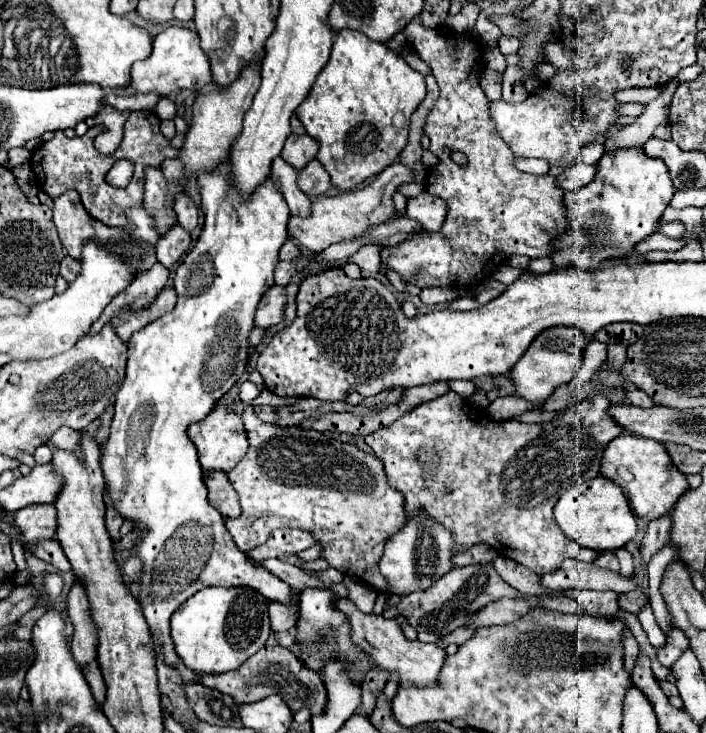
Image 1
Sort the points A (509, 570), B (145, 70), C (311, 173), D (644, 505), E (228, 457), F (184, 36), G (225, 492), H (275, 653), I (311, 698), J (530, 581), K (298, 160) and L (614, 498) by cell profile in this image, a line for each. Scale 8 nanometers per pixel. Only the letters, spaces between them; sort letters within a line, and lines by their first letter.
A J
B F
C
D
E
G
H I
K
L

